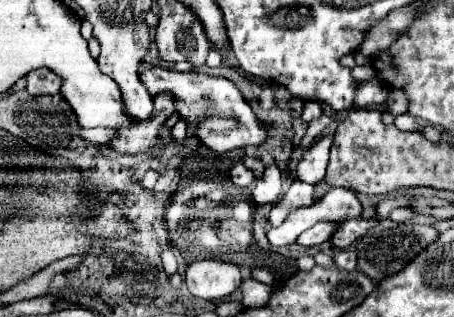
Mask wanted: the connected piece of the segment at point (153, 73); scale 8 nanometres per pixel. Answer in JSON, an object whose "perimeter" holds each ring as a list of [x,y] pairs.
{"perimeter":[[[162,66],[148,68],[140,76],[150,96],[172,94],[172,98],[176,100],[176,114],[180,120],[186,122],[190,136],[198,138],[206,148],[218,154],[224,154],[234,148],[258,146],[268,138],[268,130],[256,120],[250,104],[242,100],[240,90],[234,86],[234,82],[222,76],[208,76],[196,70],[174,72]]]}

